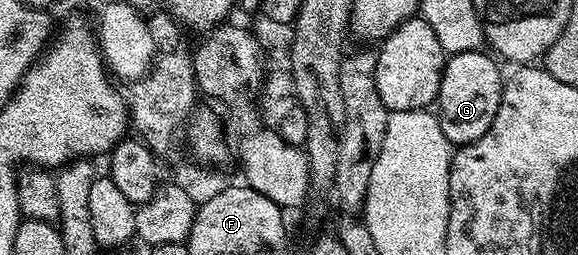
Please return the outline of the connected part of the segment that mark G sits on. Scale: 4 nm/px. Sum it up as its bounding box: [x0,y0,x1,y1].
[435,50,503,144]

